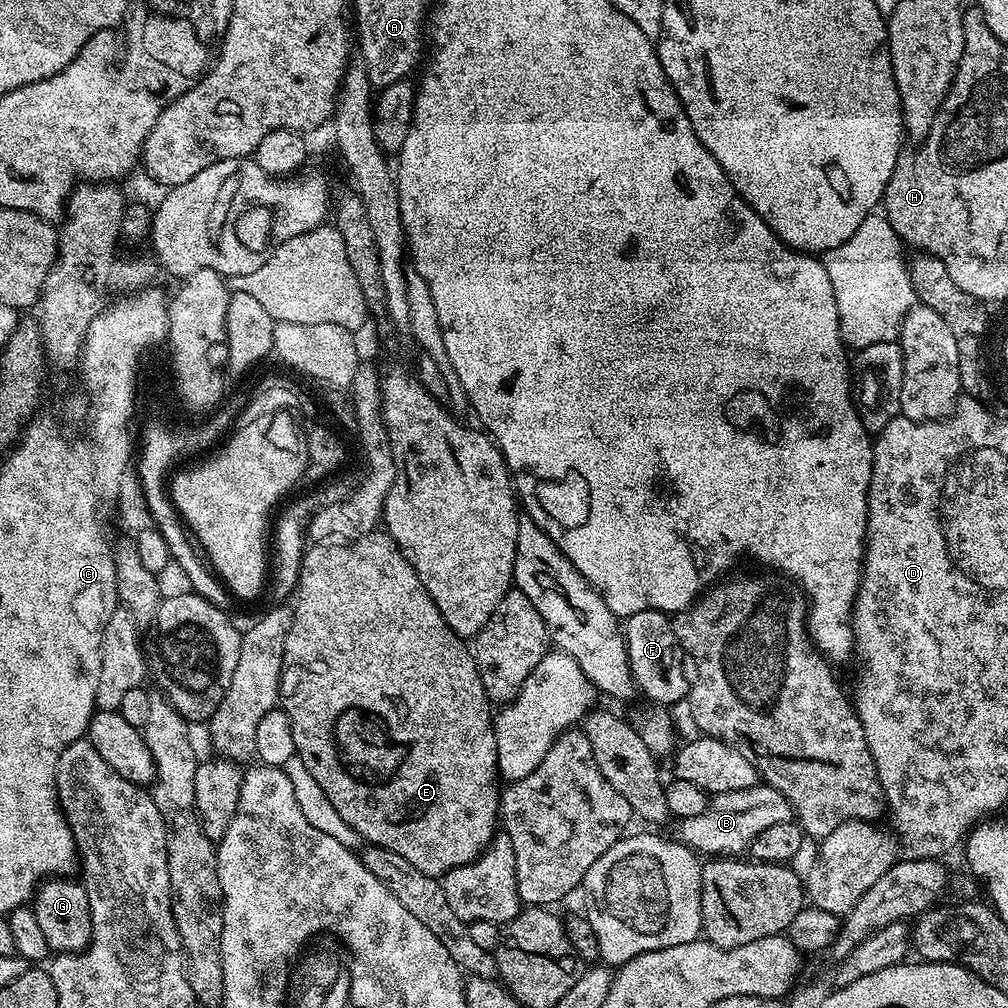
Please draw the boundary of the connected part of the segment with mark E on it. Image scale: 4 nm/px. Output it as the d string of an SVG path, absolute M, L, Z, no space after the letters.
M384 530L371 532L351 542L312 544L301 558L300 580L294 589L295 600L290 630L286 634L278 701L293 727L295 755L299 756L306 770L310 770L314 782L318 782L326 798L330 798L334 810L342 814L346 826L353 828L361 841L398 854L406 858L410 866L422 870L422 874L437 878L471 860L477 860L492 837L497 835L502 788L496 785L498 750L494 708L482 686L473 649L469 645L467 648L464 645L467 643L450 630L438 606L434 606L434 598L430 598L426 586L422 586L414 566Z

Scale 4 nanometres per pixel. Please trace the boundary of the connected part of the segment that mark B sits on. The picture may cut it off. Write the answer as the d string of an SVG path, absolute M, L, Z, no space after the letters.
M758 782L746 790L730 790L715 793L709 799L706 810L698 818L676 820L675 839L697 854L708 858L736 858L747 853L750 842L769 826L792 820L794 816L790 802L769 784Z

